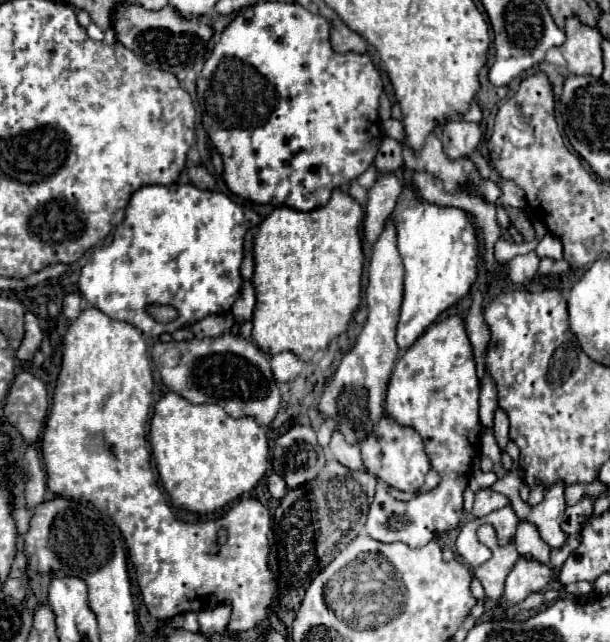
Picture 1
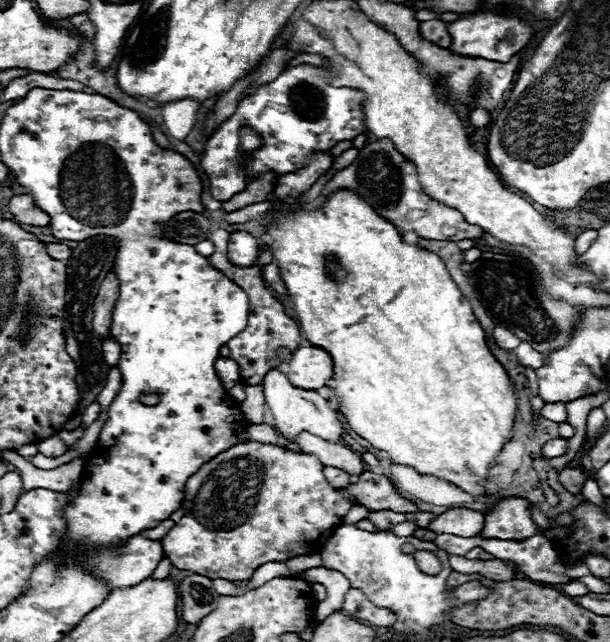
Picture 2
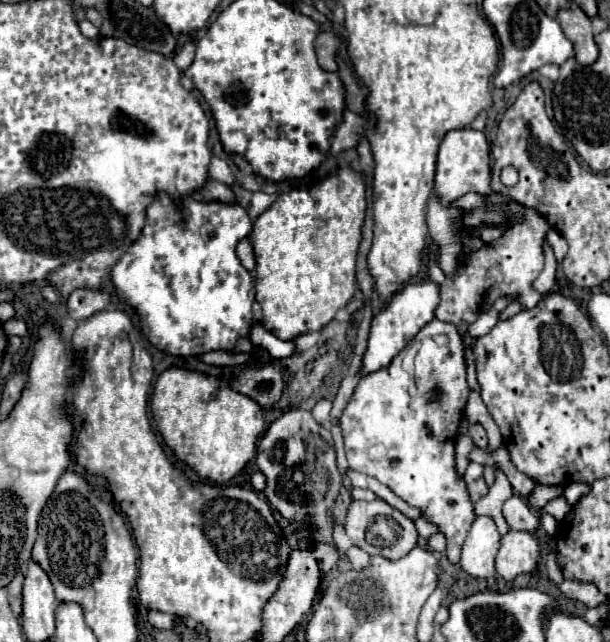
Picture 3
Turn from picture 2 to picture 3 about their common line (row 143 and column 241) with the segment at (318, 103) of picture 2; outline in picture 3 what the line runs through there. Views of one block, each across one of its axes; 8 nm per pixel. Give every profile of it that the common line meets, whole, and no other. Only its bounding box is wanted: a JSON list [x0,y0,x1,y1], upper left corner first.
[112,194,254,356]

